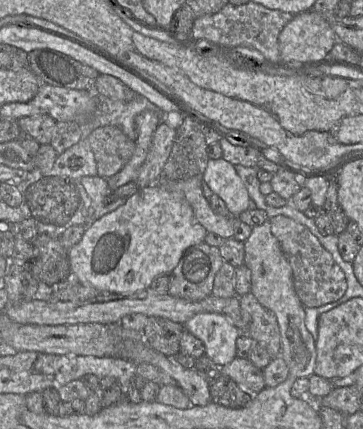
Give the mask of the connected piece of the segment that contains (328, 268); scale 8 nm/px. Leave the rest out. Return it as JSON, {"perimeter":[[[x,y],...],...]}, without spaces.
{"perimeter":[[[277,215],[269,219],[271,232],[292,269],[295,292],[304,308],[319,307],[339,300],[347,289],[344,272],[310,230],[295,220]]]}

